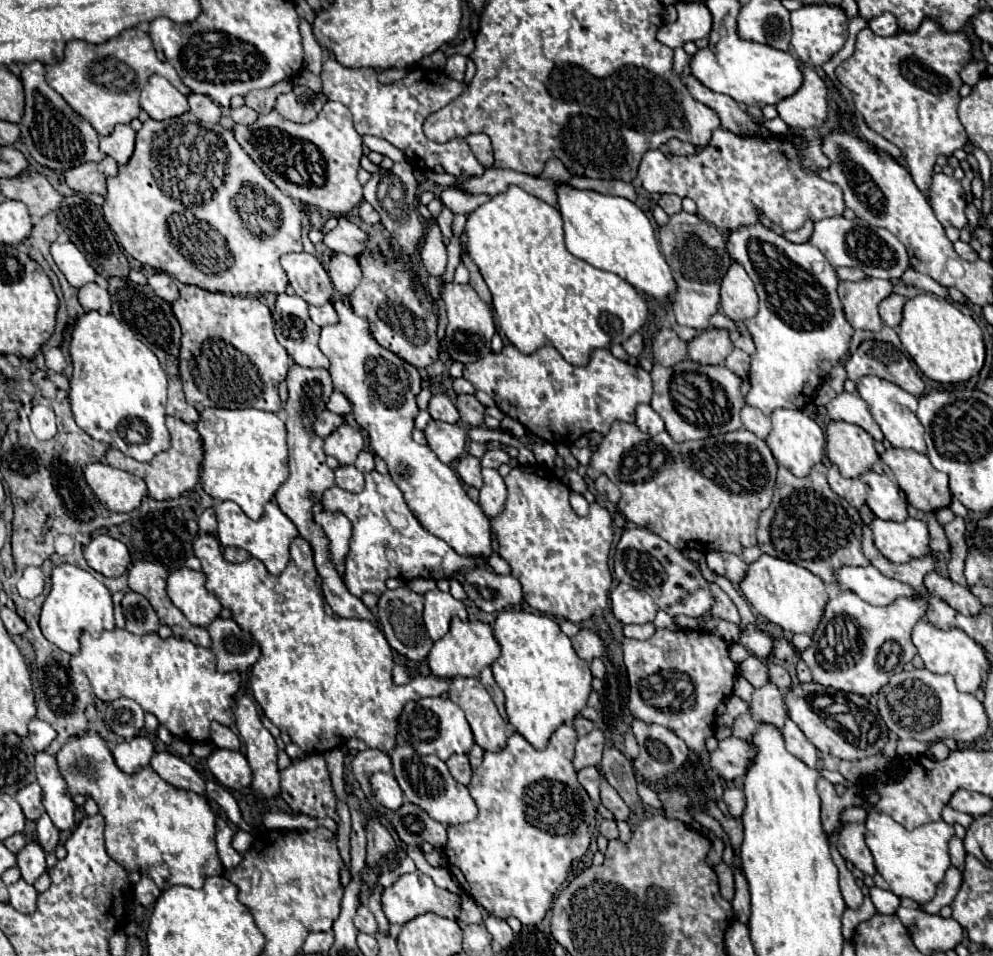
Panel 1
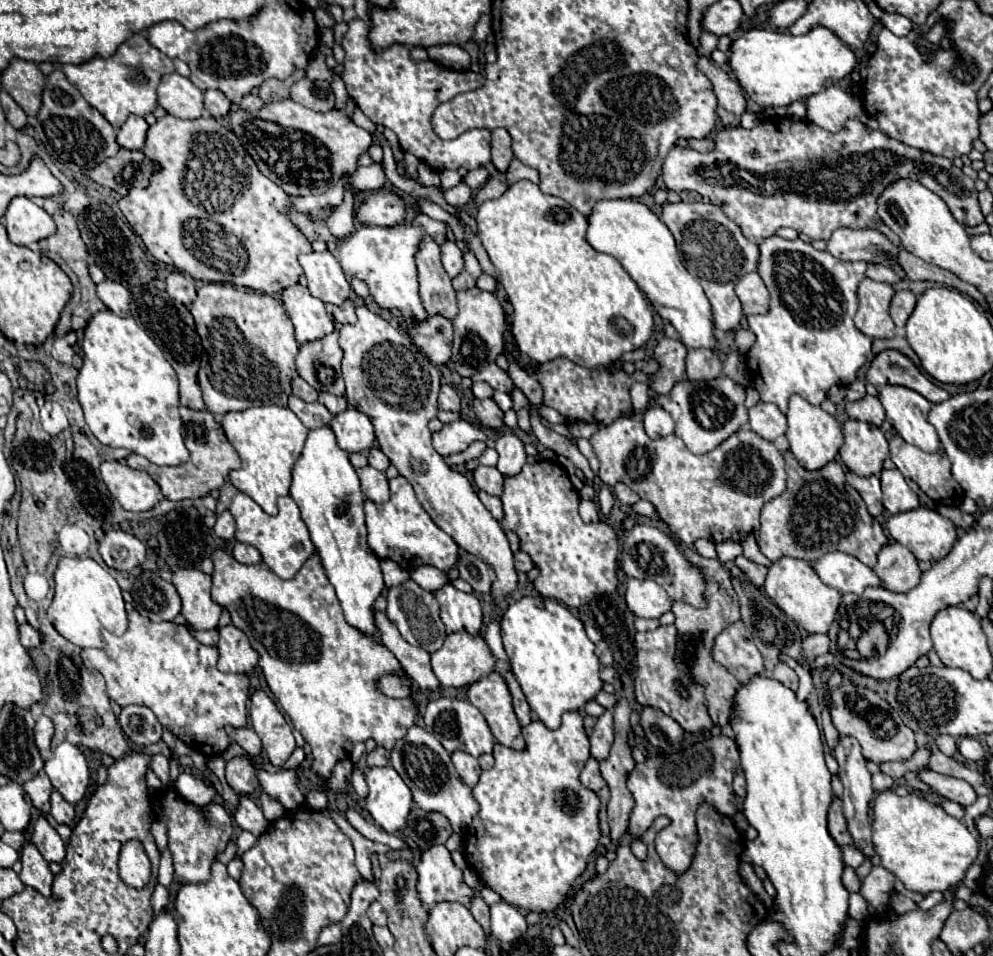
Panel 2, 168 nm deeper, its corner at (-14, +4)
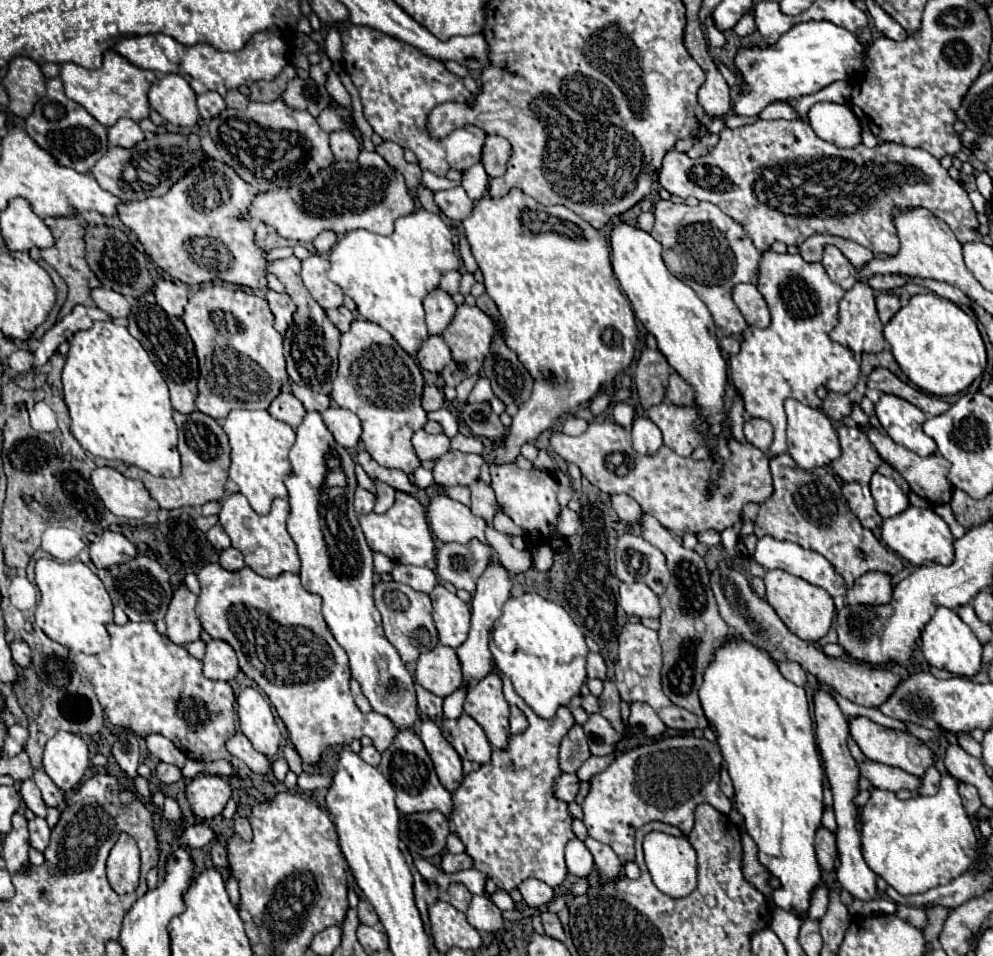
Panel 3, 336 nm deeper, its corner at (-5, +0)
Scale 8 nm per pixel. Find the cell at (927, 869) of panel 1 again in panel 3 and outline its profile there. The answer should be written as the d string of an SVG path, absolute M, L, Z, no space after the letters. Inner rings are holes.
M949 774L941 778L941 788L935 796L897 800L893 792L873 788L871 798L861 808L859 822L867 866L903 896L949 884L971 868L977 856L973 824L957 794L957 780Z

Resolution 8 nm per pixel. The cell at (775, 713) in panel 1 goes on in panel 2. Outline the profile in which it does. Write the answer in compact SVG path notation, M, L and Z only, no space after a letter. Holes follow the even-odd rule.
M778 662L774 672L772 672L772 678L784 682L784 686L792 686L792 690L798 688L798 674L786 664L786 662Z

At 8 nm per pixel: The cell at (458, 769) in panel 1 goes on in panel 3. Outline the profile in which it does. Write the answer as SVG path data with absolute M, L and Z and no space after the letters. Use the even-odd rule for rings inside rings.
M427 720L421 724L421 732L419 732L433 764L437 770L437 776L441 780L441 784L453 792L459 788L459 784L463 782L463 766L461 766L461 758L459 754L453 750L453 746L449 742L445 742L445 738L441 736L439 728L435 722Z

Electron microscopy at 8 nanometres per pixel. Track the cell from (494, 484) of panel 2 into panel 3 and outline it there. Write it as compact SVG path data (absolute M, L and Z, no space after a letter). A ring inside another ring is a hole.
M475 480L469 488L471 488L471 512L475 516L481 516L485 522L491 522L497 512L497 500L493 488L479 480Z

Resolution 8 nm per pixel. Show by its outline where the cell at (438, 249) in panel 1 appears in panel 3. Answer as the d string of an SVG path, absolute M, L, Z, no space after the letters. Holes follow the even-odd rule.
M449 270L447 274L443 274L439 286L453 296L455 292L459 292L459 282L461 282L461 272L459 270Z

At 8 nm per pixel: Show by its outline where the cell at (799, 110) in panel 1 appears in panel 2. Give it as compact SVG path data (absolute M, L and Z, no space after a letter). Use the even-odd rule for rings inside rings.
M830 86L826 92L812 94L812 98L806 98L806 102L808 120L828 132L840 132L846 120L862 114L862 102L836 86Z

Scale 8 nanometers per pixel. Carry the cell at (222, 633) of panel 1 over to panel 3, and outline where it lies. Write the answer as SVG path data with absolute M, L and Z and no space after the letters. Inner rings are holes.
M211 640L203 658L203 674L211 680L233 680L239 672L235 650L223 640Z

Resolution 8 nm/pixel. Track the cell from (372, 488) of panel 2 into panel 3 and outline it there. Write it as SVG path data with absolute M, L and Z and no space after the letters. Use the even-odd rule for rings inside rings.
M357 484L357 488L355 488L355 510L357 510L357 514L369 514L373 510L373 506L375 506L375 494Z

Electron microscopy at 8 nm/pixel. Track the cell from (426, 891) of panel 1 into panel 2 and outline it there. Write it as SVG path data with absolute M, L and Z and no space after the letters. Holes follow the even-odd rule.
M432 846L432 850L426 850L416 870L424 906L432 908L442 900L460 902L466 908L470 906L472 888L462 880L462 870L454 864L446 846Z

